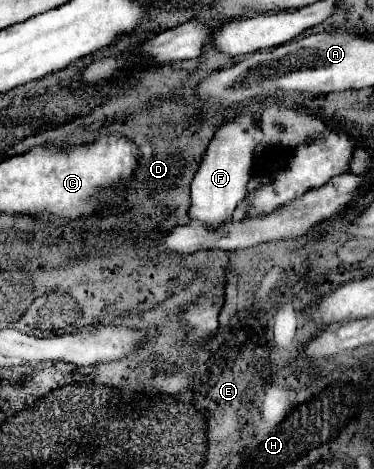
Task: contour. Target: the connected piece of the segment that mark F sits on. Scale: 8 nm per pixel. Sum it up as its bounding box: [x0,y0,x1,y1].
[192,115,258,225]

